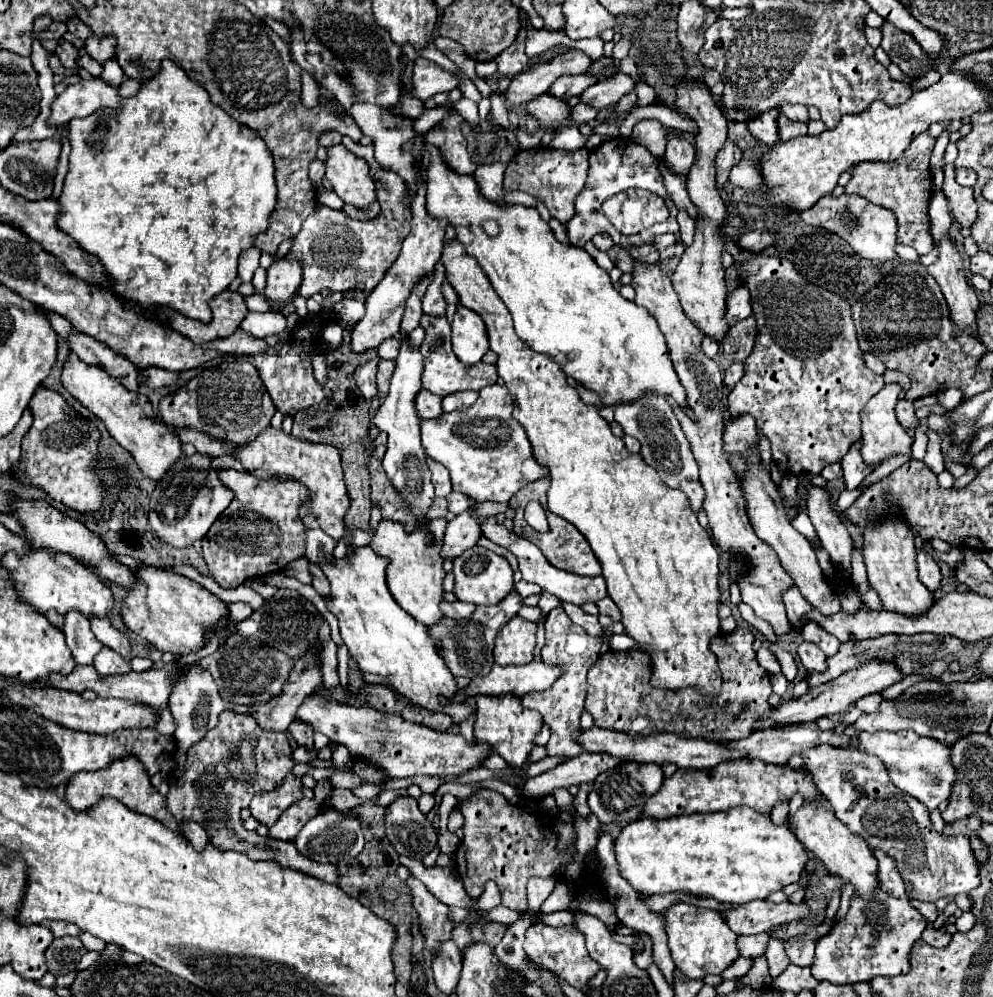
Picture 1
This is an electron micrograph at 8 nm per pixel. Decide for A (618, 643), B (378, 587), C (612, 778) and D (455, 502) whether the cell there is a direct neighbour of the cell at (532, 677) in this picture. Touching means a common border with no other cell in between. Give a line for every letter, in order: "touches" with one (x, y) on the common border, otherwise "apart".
A: apart
B: touches (455, 700)
C: apart
D: apart

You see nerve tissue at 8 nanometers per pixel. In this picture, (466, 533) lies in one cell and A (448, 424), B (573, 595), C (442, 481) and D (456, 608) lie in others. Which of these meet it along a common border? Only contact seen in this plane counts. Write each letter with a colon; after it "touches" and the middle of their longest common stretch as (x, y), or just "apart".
A: touches (490, 502)
B: touches (483, 518)
C: apart
D: apart

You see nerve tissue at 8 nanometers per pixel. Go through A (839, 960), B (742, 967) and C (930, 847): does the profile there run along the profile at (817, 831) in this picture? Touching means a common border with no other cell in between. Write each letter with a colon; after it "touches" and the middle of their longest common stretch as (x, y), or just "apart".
A: touches (876, 876)
B: apart
C: touches (850, 829)

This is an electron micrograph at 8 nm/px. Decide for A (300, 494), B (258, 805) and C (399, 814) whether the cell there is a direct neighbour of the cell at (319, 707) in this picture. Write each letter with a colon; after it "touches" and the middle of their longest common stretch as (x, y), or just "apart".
A: apart
B: apart
C: apart

